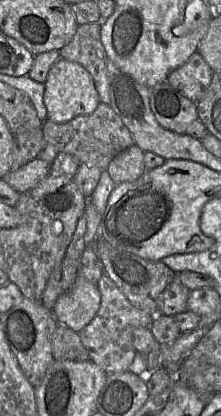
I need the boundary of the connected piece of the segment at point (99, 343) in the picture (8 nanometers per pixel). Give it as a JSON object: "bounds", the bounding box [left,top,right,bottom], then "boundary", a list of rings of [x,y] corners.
{"bounds":[78,274,155,373],"boundary":[[[103,274],[96,285],[101,294],[100,308],[93,320],[79,331],[78,335],[88,351],[89,360],[105,373],[125,372],[137,354],[133,343],[133,331],[138,327],[150,328],[155,315],[132,305],[108,275]]]}

